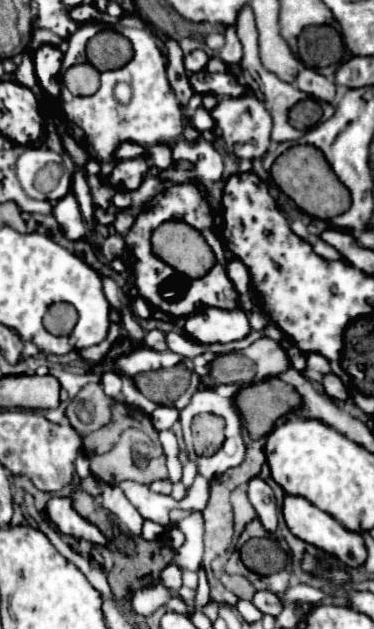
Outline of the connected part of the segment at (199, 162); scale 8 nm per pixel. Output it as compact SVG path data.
M179 139L179 143L175 143L171 151L175 161L189 161L193 165L191 179L201 183L213 183L223 177L223 159L209 141L197 139L189 143Z

